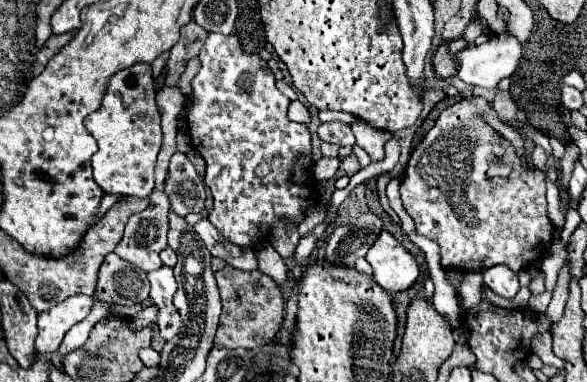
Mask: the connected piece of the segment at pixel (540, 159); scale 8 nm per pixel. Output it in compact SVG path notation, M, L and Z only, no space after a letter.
M534 144L534 150L532 150L532 154L530 154L530 162L532 162L536 168L544 170L544 172L548 170L548 168L546 168L546 152L544 152L542 146Z

